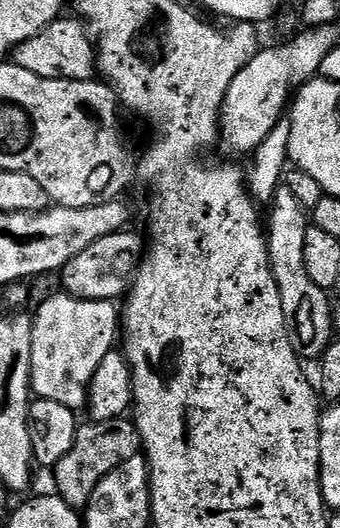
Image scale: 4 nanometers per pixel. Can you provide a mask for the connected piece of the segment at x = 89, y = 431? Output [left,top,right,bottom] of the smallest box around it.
[53,417,140,511]

